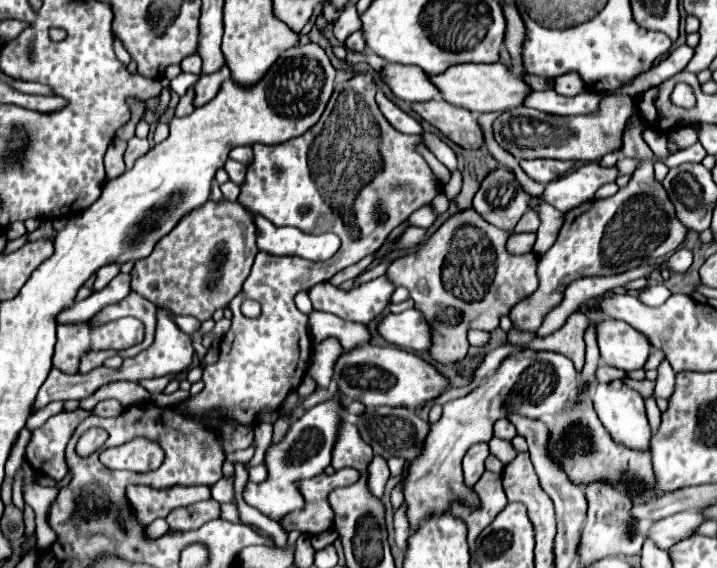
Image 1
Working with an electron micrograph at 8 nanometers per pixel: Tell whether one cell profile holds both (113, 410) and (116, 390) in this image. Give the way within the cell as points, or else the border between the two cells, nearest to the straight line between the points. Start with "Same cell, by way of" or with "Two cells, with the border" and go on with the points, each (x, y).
Two cells, with the border (91, 413), (94, 410), (94, 407), (100, 401), (106, 399), (115, 399), (116, 401), (119, 401), (123, 405), (123, 408)

